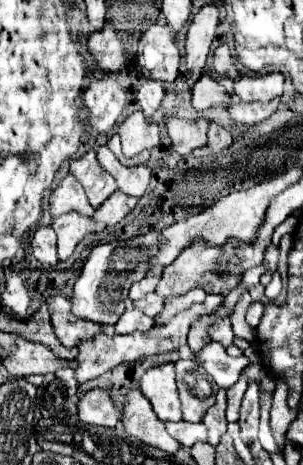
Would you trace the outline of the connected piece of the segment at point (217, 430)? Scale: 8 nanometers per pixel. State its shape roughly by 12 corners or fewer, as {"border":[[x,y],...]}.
{"border":[[226,390],[204,414],[208,442],[216,446],[226,432]]}

